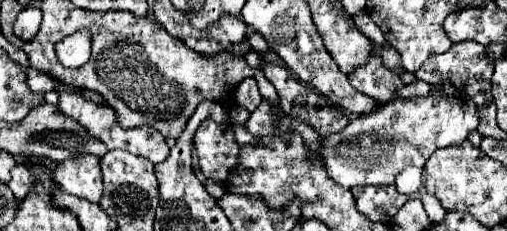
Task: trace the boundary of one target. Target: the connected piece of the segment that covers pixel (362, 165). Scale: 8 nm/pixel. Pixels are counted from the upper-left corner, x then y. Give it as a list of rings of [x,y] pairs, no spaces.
[[[443,81],[439,85],[433,85],[431,93],[425,97],[395,99],[385,107],[379,107],[377,111],[359,115],[343,131],[329,135],[323,141],[315,135],[309,125],[295,121],[289,115],[283,115],[279,129],[273,129],[273,113],[267,101],[261,101],[261,105],[251,113],[245,127],[251,135],[259,137],[273,133],[281,135],[283,131],[299,131],[307,147],[323,155],[323,161],[327,163],[327,173],[341,187],[353,189],[359,185],[391,185],[395,181],[395,175],[407,165],[423,167],[423,163],[431,157],[435,149],[463,143],[467,135],[477,129],[477,123],[479,113],[469,95],[465,91],[459,91],[455,85],[451,87],[449,81]]]

